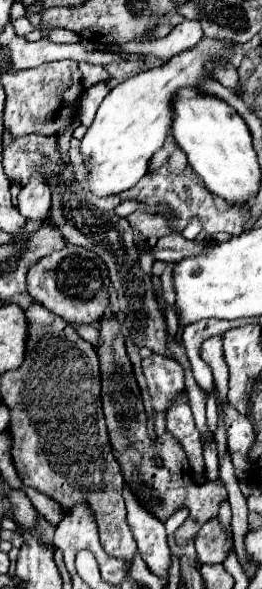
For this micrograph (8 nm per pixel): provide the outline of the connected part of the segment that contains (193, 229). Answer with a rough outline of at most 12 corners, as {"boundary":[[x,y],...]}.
{"boundary":[[194,217],[181,232],[194,240],[202,230],[201,220]]}

